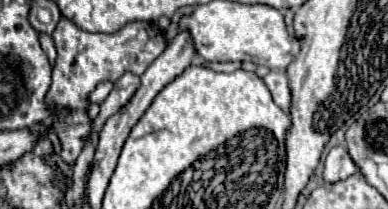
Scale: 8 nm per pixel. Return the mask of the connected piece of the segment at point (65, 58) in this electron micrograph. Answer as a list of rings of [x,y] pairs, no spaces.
[[[62,17],[52,33],[52,41],[56,47],[56,65],[52,69],[52,87],[48,91],[48,103],[56,107],[72,107],[74,113],[54,121],[54,131],[62,141],[60,157],[74,165],[76,157],[80,155],[88,135],[90,135],[90,119],[86,115],[88,101],[86,97],[96,89],[102,81],[116,81],[124,73],[142,75],[146,67],[166,49],[166,35],[164,31],[150,21],[134,21],[122,27],[120,31],[106,35],[106,33],[88,33],[78,29],[70,19]]]

